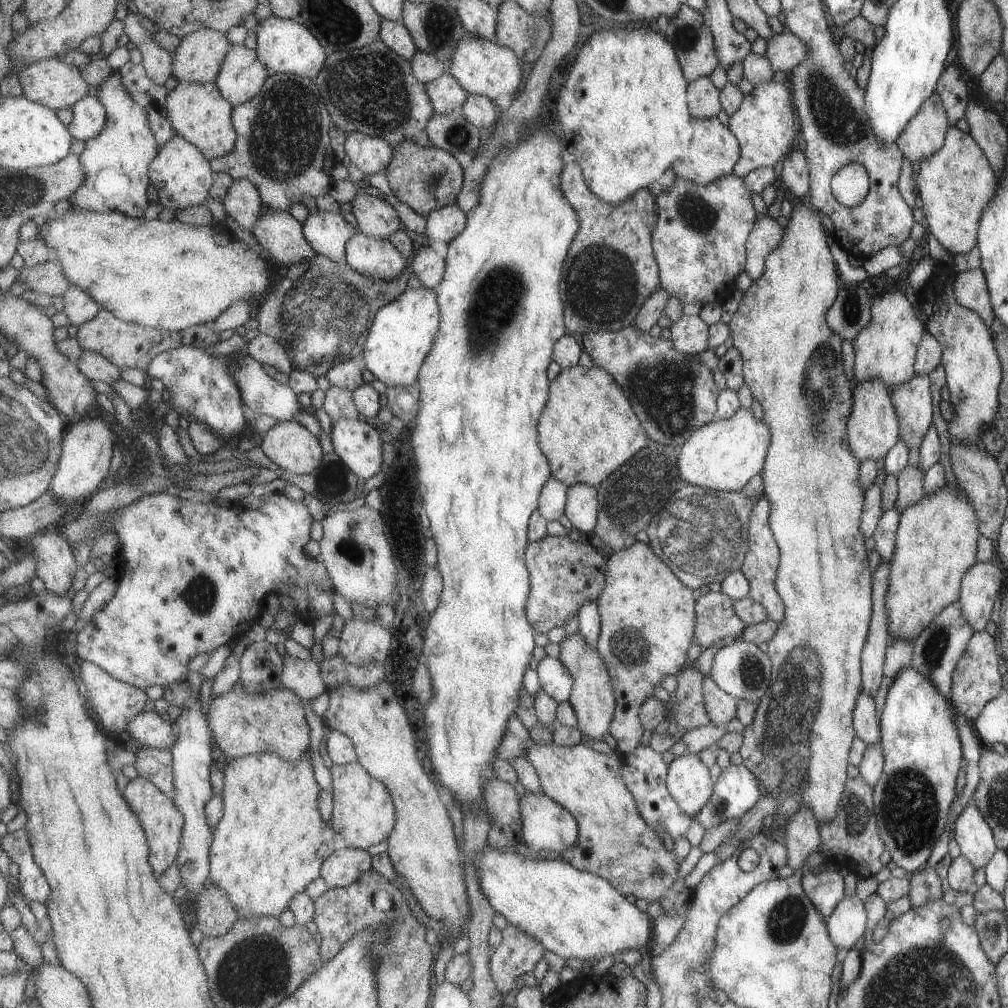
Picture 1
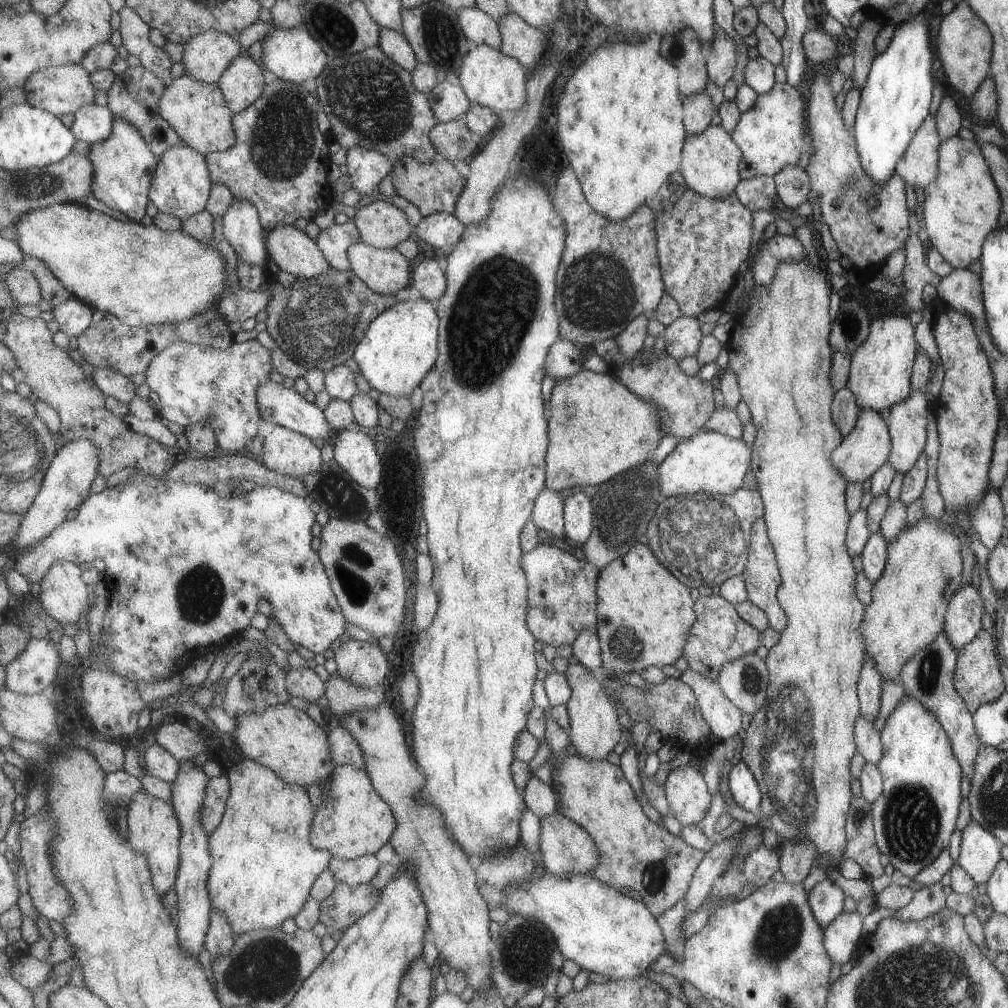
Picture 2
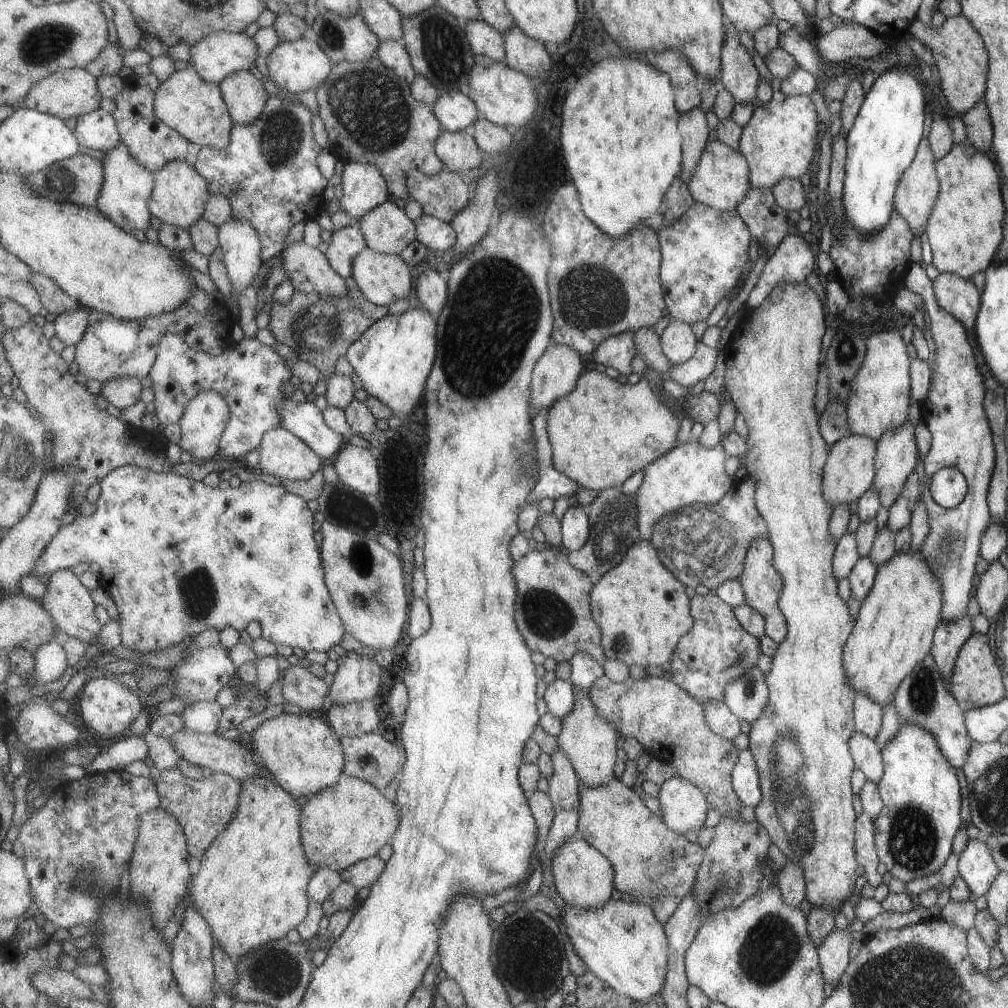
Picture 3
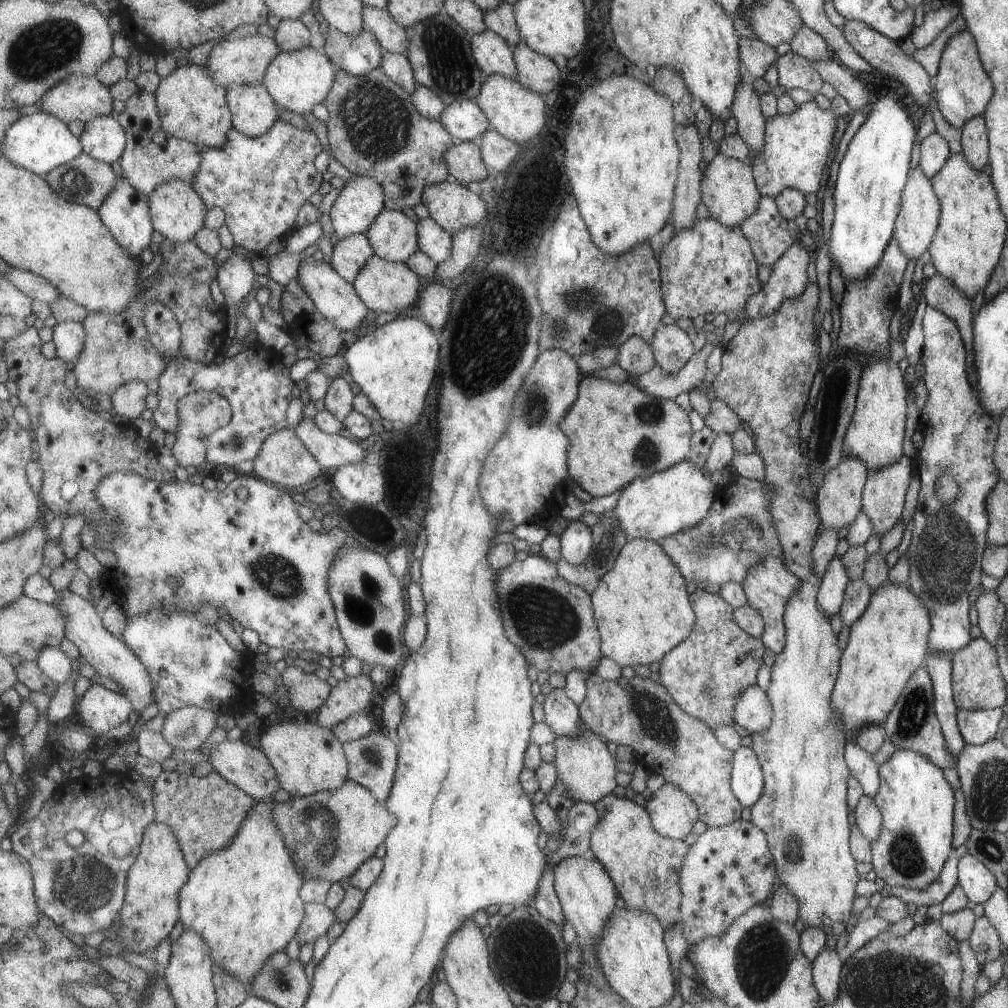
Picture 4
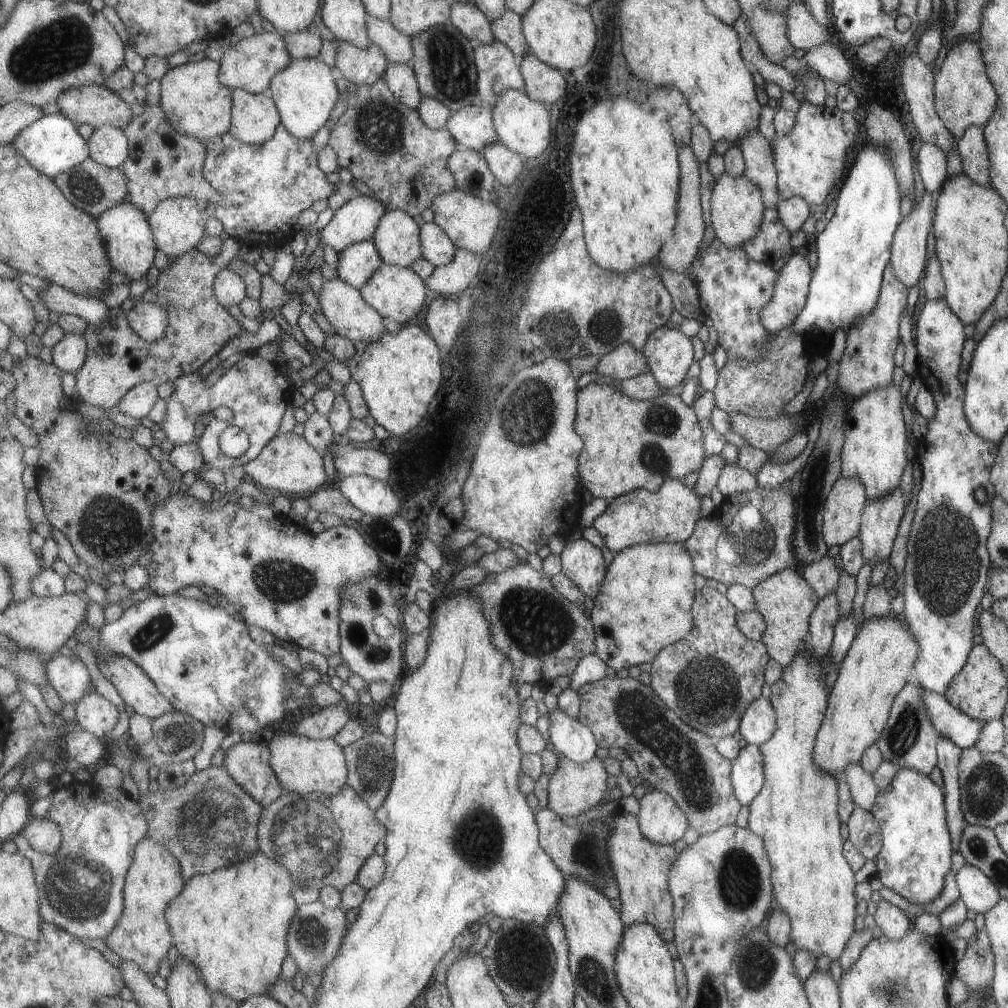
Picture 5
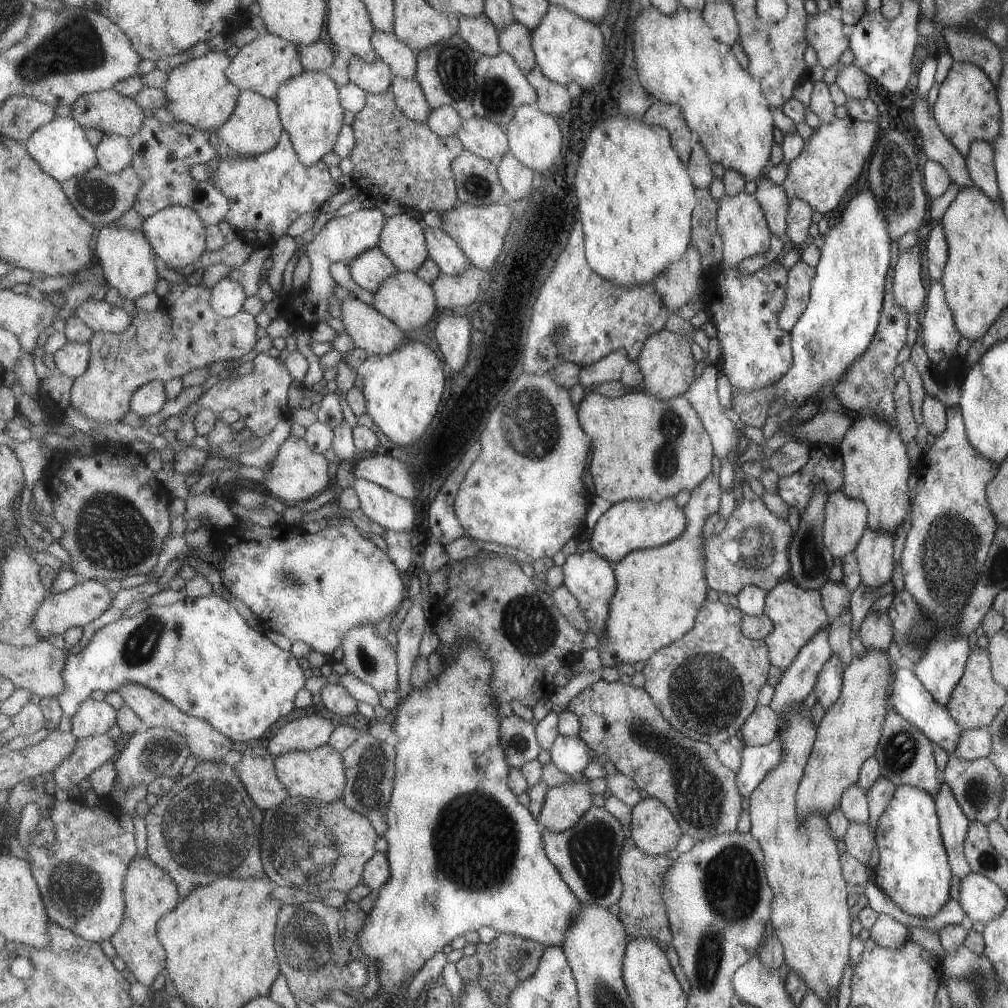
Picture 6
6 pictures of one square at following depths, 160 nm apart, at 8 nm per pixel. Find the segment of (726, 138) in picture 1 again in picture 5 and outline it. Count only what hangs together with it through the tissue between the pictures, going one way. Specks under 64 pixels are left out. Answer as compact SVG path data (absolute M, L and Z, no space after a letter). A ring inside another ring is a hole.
M723 172L714 180L710 194L709 224L714 236L727 248L741 247L746 240L754 238L761 227L764 212L761 189L745 175L732 177Z

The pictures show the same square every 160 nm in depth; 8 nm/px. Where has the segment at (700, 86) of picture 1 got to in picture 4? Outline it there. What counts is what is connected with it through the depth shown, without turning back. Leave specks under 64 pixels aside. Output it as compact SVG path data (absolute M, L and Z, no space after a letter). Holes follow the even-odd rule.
M694 124L679 126L677 130L681 162L678 164L679 186L675 184L673 207L670 212L674 234L678 230L690 227L696 219L696 206L700 203L699 181L703 174L700 137Z

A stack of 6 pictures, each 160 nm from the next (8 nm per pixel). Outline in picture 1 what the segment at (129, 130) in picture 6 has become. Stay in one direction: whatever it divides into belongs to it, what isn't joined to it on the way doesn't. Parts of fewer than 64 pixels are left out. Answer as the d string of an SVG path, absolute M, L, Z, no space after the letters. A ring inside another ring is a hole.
M57 57L43 59L31 63L19 72L19 80L23 88L23 94L32 101L44 104L54 111L72 106L87 96L88 82L83 78L81 67L60 62Z

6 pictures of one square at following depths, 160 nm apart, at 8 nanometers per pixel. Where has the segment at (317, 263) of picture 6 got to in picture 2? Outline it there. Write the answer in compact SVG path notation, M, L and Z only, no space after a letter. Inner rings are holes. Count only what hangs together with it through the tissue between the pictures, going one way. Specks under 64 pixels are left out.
M351 148L348 152L347 169L352 187L362 197L379 192L381 180L392 174L394 164L381 152L367 148Z

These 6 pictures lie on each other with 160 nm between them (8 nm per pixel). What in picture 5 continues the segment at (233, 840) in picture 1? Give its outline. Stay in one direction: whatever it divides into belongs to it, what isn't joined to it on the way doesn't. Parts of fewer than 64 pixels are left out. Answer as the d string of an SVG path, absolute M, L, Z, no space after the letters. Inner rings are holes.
M261 849L254 852L254 855L249 855L246 859L243 859L240 863L234 864L233 866L217 869L212 873L201 873L186 881L185 890L170 902L170 906L166 910L166 917L171 927L172 939L174 940L173 943L180 956L191 959L193 964L201 969L211 992L219 991L225 993L236 1001L239 1001L241 1004L245 1003L246 1000L249 1000L252 996L267 994L271 986L274 986L274 984L278 982L282 976L282 968L288 955L290 926L295 913L300 907L292 893L297 886L299 886L299 884L297 883L295 876L293 876L293 872L291 872L282 862L270 859Z

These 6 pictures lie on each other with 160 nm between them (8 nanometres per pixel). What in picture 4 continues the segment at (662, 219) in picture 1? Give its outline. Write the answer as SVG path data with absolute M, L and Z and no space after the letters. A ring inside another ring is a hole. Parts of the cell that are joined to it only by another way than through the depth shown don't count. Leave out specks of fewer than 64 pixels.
M710 216L706 219L696 218L690 227L678 230L657 254L658 269L662 272L662 295L667 305L667 314L675 320L681 317L693 320L696 316L703 316L708 312L716 315L724 312L727 314L727 321L737 317L745 320L746 300L760 289L755 276L757 264L751 251L742 229L738 226L728 227L719 224L719 221Z

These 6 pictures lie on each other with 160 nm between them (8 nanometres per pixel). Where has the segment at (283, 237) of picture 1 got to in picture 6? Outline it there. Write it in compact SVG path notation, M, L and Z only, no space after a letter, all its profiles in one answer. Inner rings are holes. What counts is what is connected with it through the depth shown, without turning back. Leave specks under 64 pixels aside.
M354 294L341 301L341 321L345 332L353 337L356 348L363 349L370 355L386 355L407 343L407 339L403 336L404 330L400 329L398 324L379 312L379 309L373 305L359 300Z

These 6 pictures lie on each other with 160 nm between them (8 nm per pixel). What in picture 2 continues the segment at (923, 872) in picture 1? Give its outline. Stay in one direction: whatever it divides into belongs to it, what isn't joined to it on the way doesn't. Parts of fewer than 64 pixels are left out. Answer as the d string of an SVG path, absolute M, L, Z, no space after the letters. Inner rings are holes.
M939 881L929 886L917 886L914 887L911 900L903 908L896 910L893 918L918 921L941 910L945 901L943 886Z

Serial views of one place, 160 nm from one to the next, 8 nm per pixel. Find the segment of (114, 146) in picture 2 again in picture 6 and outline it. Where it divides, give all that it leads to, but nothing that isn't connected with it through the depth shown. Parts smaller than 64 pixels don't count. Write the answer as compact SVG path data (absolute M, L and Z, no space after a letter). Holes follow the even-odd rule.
M115 223L104 225L99 232L95 252L100 258L103 274L108 283L111 287L117 288L127 300L134 302L143 294L155 290L159 280L157 262L155 262L157 255L144 230L118 227Z

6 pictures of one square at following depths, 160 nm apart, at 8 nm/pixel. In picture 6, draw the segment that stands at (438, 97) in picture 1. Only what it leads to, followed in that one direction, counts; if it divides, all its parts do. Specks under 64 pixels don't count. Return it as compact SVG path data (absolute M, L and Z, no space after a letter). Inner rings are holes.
M470 113L457 129L455 137L471 151L487 160L499 161L509 150L506 133L496 122Z

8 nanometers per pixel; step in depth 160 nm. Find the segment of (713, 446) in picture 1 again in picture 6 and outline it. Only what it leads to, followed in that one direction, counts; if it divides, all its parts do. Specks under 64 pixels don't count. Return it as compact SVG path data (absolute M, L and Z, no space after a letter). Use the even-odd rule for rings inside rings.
M672 496L653 502L652 500L622 500L612 505L599 516L593 532L586 536L591 551L605 560L617 562L635 549L650 549L670 542L686 528L686 515Z

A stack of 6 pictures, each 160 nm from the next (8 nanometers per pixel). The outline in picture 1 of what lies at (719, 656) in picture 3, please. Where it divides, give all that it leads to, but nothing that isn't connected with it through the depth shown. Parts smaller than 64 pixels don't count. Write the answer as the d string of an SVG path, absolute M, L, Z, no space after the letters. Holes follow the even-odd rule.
M721 591L700 595L695 603L695 612L696 651L733 642L745 628L735 614L732 598Z

